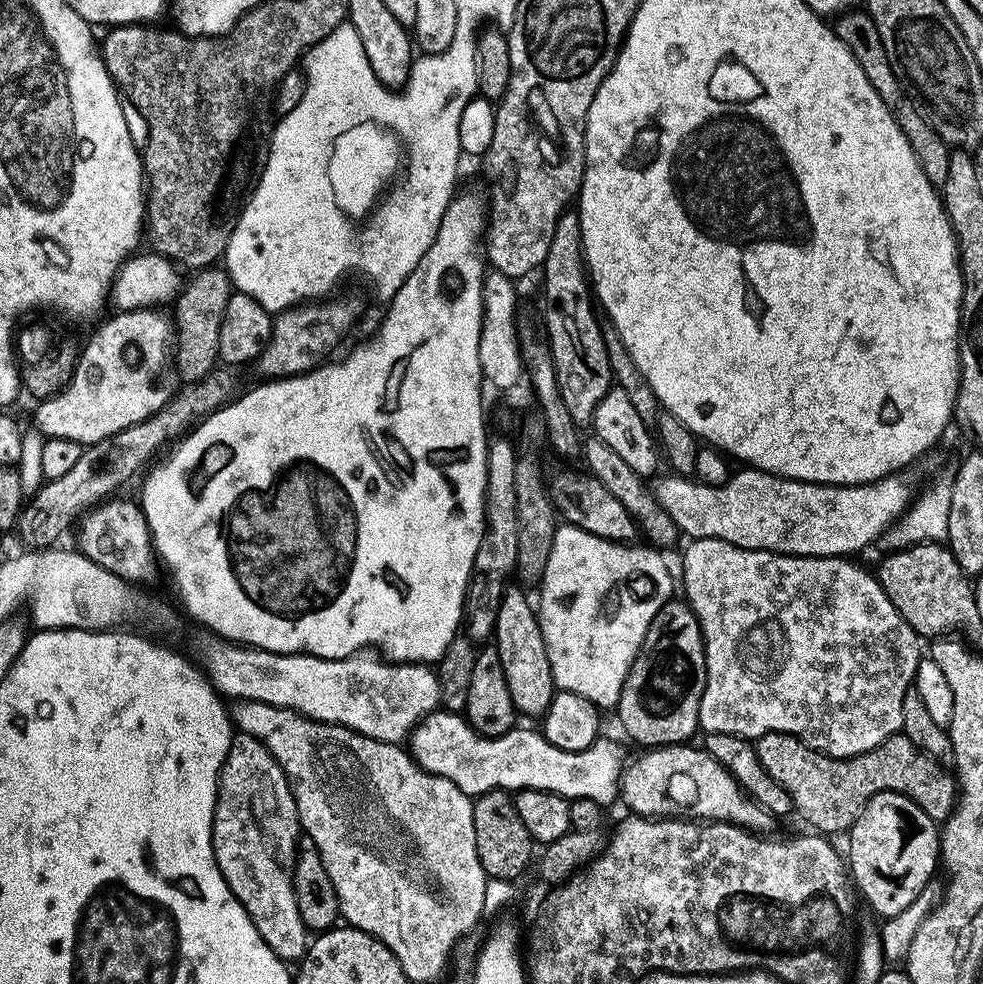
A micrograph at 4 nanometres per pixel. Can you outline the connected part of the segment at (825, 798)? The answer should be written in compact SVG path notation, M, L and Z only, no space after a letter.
M766 734L754 745L766 774L793 799L795 811L812 827L809 829L820 834L851 832L866 804L884 791L894 791L912 799L937 822L947 822L956 810L957 781L944 780L945 765L931 760L903 734L891 736L882 746L849 760L823 756L790 734Z

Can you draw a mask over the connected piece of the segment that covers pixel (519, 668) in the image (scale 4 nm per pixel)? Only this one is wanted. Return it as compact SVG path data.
M520 586L509 587L501 603L494 635L494 651L506 670L506 686L510 686L510 698L521 717L548 715L552 699L558 691L552 673L546 638L540 629L540 618L535 607L528 605L529 593Z

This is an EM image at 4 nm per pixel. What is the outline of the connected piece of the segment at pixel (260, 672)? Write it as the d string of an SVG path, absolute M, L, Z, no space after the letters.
M215 634L203 635L196 640L195 659L204 675L212 681L213 688L221 697L232 702L252 700L255 704L269 704L294 710L320 724L337 724L366 738L397 746L403 745L419 724L441 707L439 675L431 667L422 664L397 664L376 654L357 654L347 656L345 660L323 660L317 656L287 656L267 652L261 648L234 644L220 639Z

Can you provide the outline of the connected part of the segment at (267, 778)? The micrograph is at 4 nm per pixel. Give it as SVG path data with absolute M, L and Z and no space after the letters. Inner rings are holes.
M245 732L233 735L230 754L220 772L212 845L234 898L242 902L266 946L285 962L303 961L310 947L310 933L298 910L292 877L301 839L298 802L282 766L258 738Z

